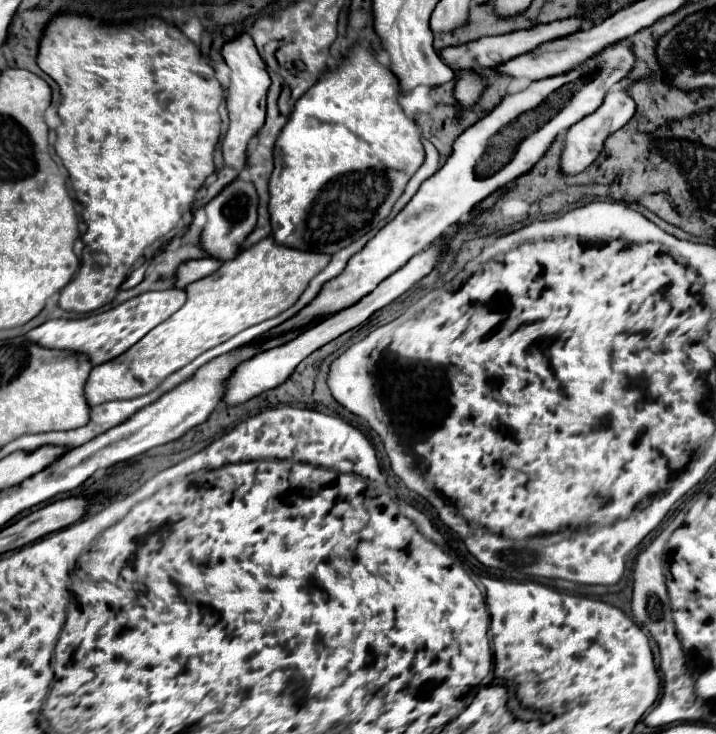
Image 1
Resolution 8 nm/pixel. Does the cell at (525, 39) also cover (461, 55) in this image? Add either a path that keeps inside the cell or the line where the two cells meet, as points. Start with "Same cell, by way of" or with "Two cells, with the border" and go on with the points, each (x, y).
Same cell, by way of (493, 45)

